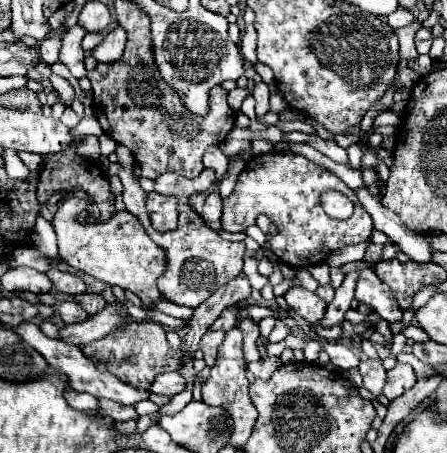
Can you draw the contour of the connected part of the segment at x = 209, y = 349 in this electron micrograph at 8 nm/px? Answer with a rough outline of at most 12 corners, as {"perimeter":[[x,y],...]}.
{"perimeter":[[208,330],[200,348],[208,366],[216,362],[226,332]]}

